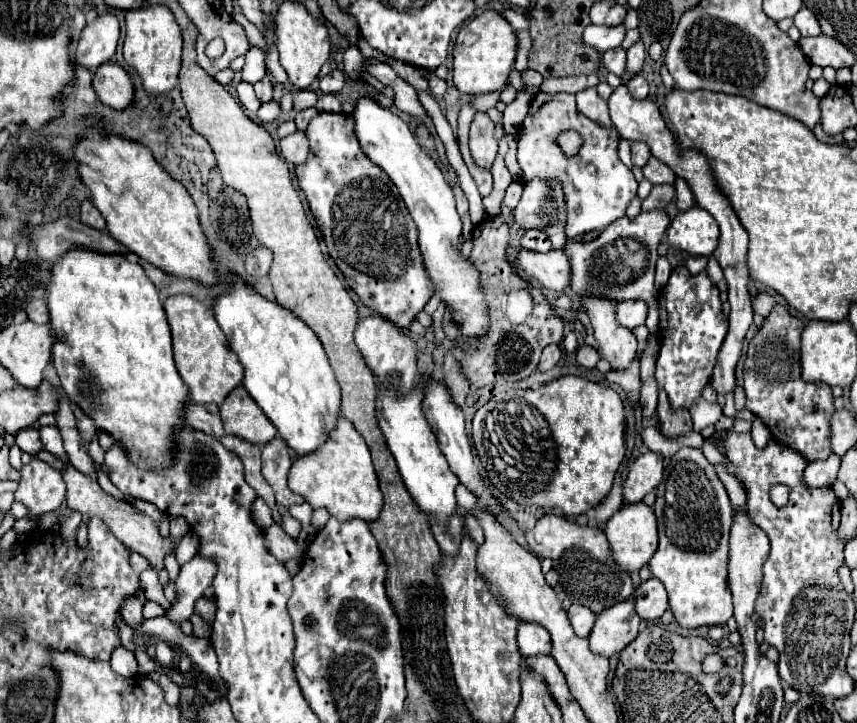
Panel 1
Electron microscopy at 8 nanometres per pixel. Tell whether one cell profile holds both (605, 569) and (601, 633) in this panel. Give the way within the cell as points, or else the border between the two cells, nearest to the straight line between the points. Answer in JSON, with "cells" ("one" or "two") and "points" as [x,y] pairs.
{"cells":"two","points":[[597,616],[600,615],[602,611],[605,611],[607,608],[613,607],[614,605],[617,605],[618,603],[625,601],[626,599],[633,598]]}

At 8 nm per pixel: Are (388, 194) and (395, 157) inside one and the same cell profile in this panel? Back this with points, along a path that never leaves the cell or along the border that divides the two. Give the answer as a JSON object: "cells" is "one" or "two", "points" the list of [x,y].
{"cells":"two","points":[[359,143],[363,154],[366,154],[366,157],[380,167],[380,169],[383,169],[384,173],[394,182],[415,224]]}

